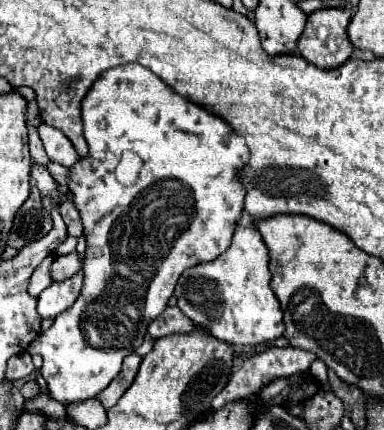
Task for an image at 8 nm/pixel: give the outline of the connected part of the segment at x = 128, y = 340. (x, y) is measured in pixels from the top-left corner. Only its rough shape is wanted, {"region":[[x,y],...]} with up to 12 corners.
{"region":[[142,65],[82,101],[76,303],[32,343],[104,391],[182,271],[230,247],[250,157]]}

